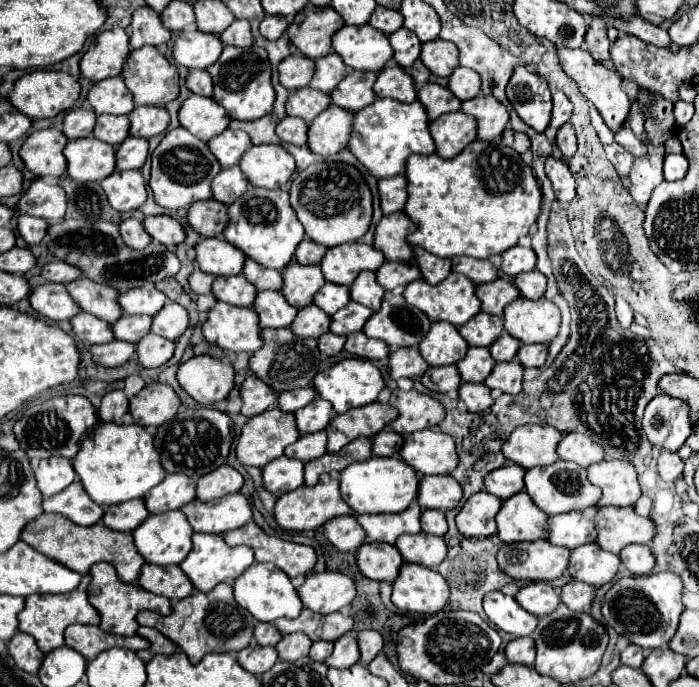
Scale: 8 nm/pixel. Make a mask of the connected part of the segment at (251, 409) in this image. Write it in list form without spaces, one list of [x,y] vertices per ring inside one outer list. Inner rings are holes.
[[[248,376],[240,386],[242,414],[252,418],[252,416],[258,416],[258,414],[266,412],[268,408],[276,406],[276,396],[278,394],[272,392],[272,388],[268,388],[260,378]]]

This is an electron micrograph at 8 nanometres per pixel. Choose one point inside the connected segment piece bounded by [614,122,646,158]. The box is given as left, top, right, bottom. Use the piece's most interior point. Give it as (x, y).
(625, 137)

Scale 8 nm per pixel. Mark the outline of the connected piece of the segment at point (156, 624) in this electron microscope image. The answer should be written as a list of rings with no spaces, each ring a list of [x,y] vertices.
[[[218,584],[210,592],[194,590],[188,598],[178,600],[168,616],[156,616],[148,610],[140,612],[136,616],[136,622],[140,626],[150,626],[162,632],[168,640],[172,640],[186,652],[192,664],[200,662],[208,652],[232,652],[246,648],[252,642],[252,626],[256,624],[256,620],[236,604],[232,586],[228,584]]]

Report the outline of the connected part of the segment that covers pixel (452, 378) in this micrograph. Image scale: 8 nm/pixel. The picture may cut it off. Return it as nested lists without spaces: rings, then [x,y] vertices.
[[[448,366],[448,368],[428,368],[428,376],[430,376],[432,384],[436,386],[436,392],[458,390],[458,386],[462,382],[456,366]]]

